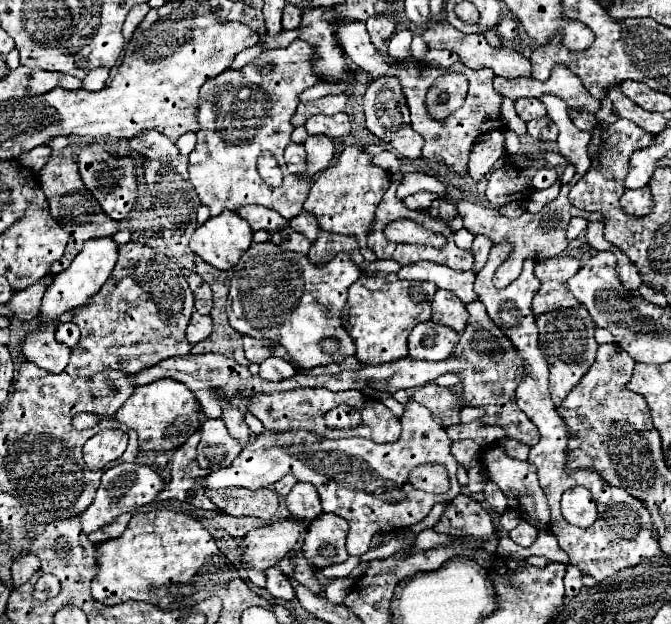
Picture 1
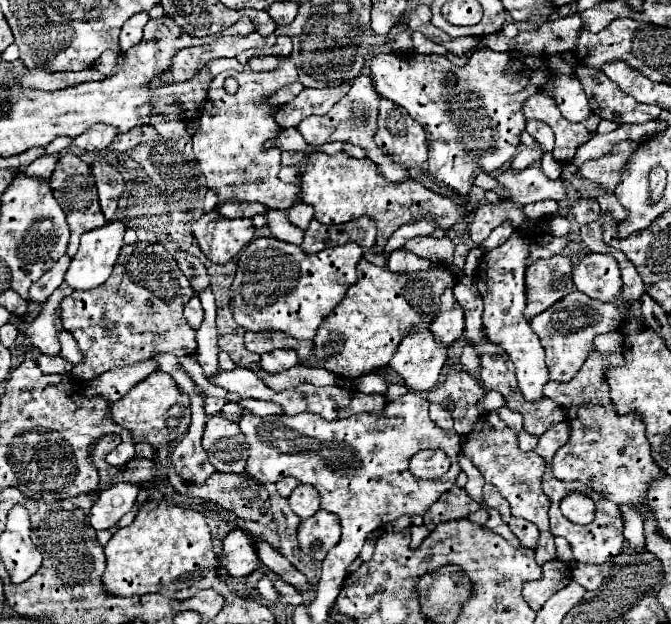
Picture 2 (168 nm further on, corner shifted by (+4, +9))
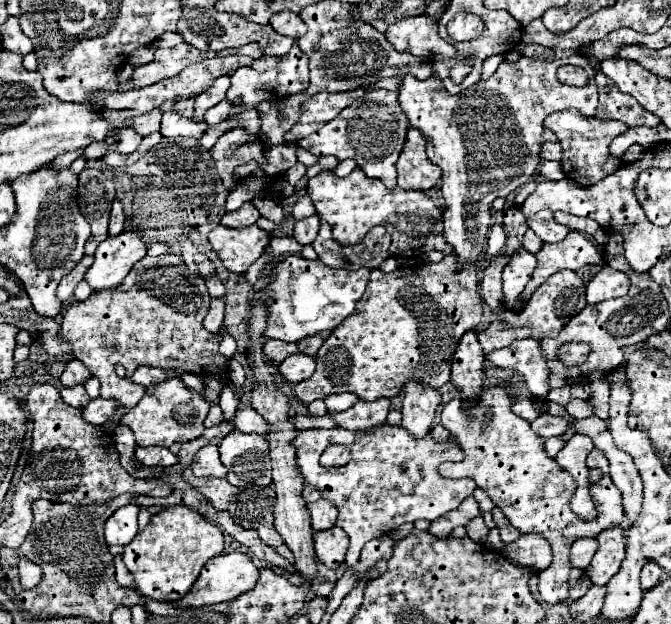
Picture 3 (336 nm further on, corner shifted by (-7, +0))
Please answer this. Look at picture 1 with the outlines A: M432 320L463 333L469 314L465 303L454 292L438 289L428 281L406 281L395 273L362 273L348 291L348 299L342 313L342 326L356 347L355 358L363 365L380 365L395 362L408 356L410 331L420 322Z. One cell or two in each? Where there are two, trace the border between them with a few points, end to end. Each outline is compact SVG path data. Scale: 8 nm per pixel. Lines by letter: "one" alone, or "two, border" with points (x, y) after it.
A: two, border (438, 289), (431, 301), (432, 319)

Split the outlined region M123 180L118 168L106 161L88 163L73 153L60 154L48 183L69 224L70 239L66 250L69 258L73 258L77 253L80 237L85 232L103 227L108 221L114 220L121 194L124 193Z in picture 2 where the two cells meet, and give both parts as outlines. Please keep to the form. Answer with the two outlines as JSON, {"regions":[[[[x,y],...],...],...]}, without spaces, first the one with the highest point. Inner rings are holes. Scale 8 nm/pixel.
{"regions":[[[[73,153],[60,154],[48,183],[57,203],[59,203],[59,206],[63,209],[67,223],[69,224],[70,239],[68,241],[66,254],[69,258],[73,258],[78,251],[80,237],[82,237],[85,232],[103,227],[103,225],[107,223],[98,199],[98,192],[95,180],[93,180],[93,174],[91,174],[90,163],[84,162],[83,158],[73,155]]],[[[95,161],[90,163],[91,174],[95,180],[98,199],[107,222],[114,220],[118,209],[121,194],[124,193],[125,181],[118,168],[106,163],[106,161]]]]}

